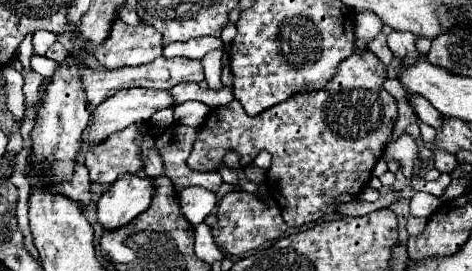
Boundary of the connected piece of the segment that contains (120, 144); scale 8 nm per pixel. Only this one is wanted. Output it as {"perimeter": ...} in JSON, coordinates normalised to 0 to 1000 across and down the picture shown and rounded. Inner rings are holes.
{"perimeter":[[[275,461],[258,483],[237,491],[212,535],[191,542],[178,609],[191,631],[195,683],[237,683],[250,646],[305,646],[301,520],[314,469]]]}

